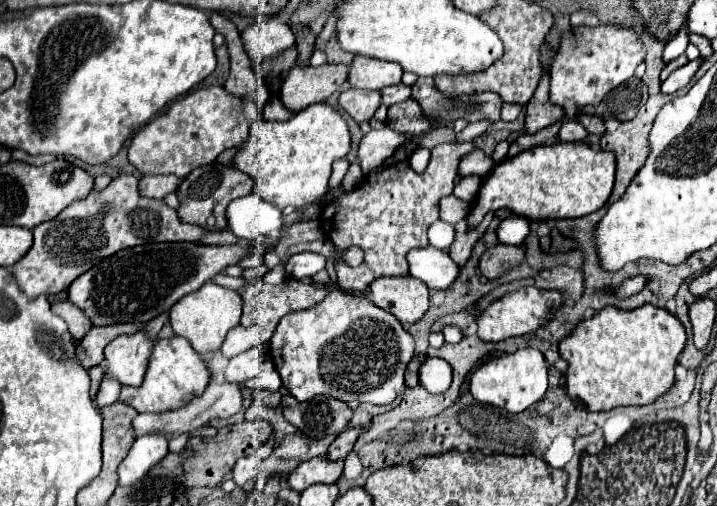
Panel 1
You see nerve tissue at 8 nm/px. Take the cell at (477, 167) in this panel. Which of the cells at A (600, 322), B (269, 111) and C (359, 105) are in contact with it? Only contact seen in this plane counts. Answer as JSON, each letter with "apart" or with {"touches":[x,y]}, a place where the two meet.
{"A":"apart","B":"apart","C":"apart"}

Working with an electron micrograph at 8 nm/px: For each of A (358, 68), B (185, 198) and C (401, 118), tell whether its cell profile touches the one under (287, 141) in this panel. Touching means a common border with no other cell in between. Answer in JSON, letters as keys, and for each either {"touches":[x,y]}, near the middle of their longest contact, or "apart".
{"A":"apart","B":{"touches":[246,173]},"C":"apart"}

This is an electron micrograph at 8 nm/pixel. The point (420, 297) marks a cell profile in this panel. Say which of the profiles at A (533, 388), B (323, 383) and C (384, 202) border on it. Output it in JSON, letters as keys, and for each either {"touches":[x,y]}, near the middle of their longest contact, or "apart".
{"A":"apart","B":{"touches":[385,310]},"C":{"touches":[386,276]}}

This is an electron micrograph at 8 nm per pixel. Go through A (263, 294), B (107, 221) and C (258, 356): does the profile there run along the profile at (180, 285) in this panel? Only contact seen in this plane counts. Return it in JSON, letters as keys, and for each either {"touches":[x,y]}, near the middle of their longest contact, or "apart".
{"A":"apart","B":{"touches":[129,247]},"C":"apart"}

